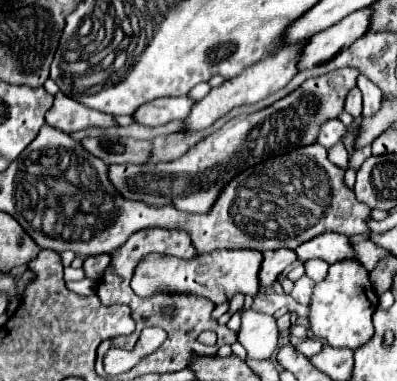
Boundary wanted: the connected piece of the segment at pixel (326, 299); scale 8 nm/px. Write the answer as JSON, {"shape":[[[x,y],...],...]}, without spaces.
{"shape":[[[343,260],[335,262],[329,266],[329,274],[323,282],[319,282],[315,286],[315,294],[311,300],[311,314],[309,314],[309,322],[311,322],[311,330],[313,334],[321,340],[325,340],[325,344],[333,346],[333,348],[359,348],[361,344],[365,344],[371,336],[373,336],[373,324],[371,324],[371,316],[377,308],[377,294],[371,288],[369,272],[355,260]]]}

